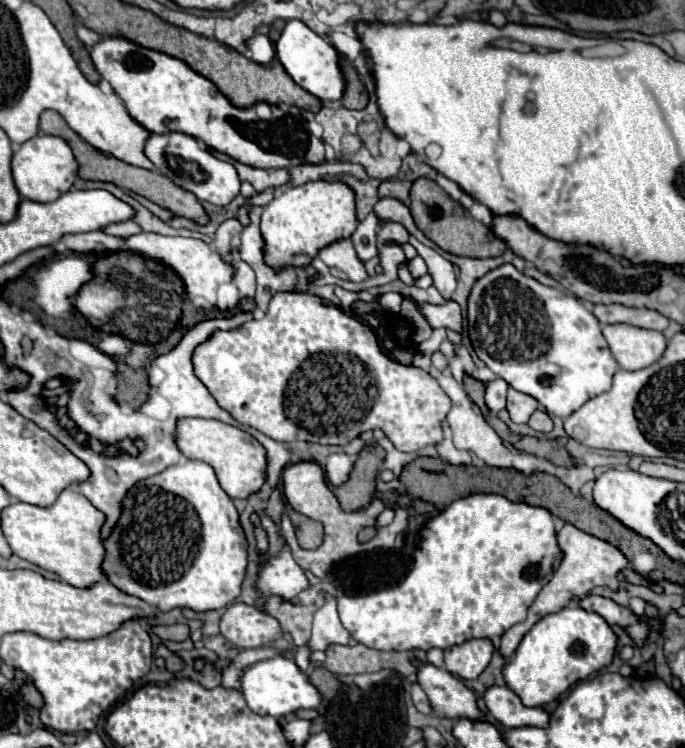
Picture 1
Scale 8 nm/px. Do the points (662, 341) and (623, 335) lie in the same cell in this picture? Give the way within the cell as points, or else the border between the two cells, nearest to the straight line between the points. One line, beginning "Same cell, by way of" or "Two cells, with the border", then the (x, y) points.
Same cell, by way of (642, 338)

